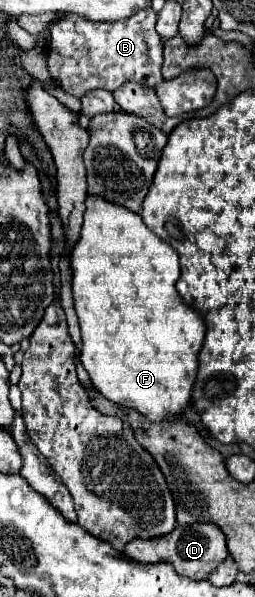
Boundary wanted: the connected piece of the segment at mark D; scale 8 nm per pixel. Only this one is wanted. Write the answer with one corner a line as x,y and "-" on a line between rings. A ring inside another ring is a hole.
192,524
192,526
176,526
166,536
152,538
152,540
134,540
128,542
124,548
124,554
136,562
144,564
156,564
156,562
168,562
174,566
174,570
180,576
192,578
192,580
202,580
210,570
216,570
222,560
228,558
228,546
222,530
214,524

